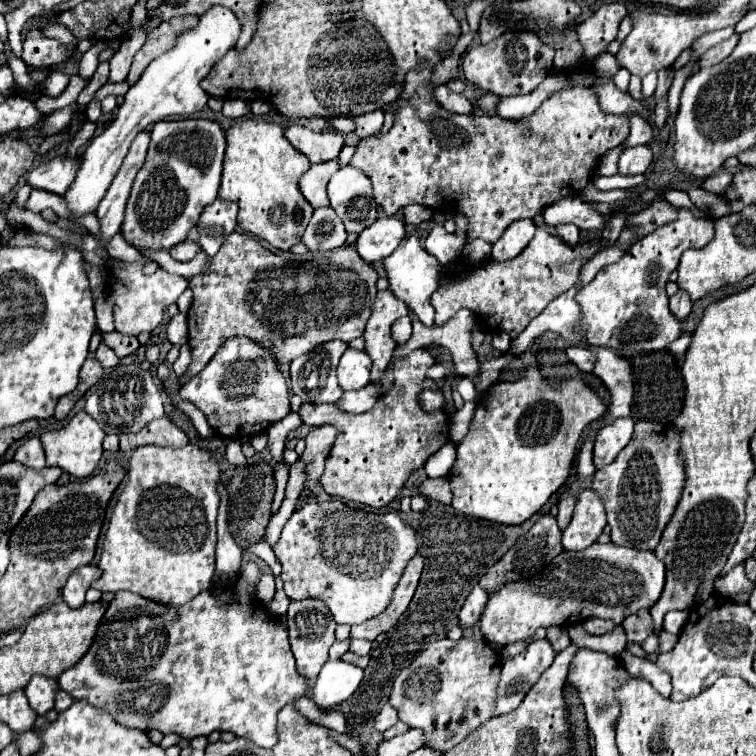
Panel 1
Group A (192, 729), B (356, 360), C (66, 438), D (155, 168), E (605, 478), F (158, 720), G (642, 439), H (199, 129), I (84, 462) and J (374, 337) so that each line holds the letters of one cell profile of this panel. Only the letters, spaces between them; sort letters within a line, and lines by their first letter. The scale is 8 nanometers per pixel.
A F
B
C I
D H
E G
J

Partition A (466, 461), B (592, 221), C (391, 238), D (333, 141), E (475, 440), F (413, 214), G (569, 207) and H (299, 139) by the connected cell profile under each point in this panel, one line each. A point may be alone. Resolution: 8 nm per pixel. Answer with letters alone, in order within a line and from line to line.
A E
B G
C
D H
F

